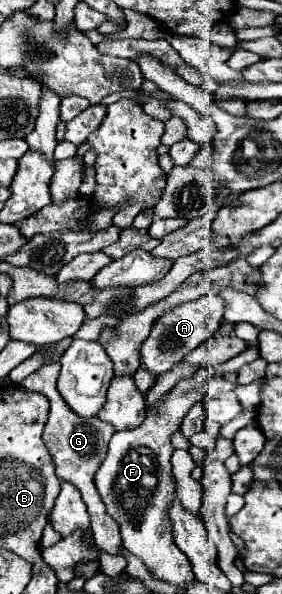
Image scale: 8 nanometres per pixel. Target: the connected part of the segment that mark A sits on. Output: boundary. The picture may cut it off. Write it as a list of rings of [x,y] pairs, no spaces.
[[[207,294],[207,296],[197,298],[193,302],[183,302],[177,308],[165,312],[153,324],[151,334],[147,336],[147,340],[139,348],[141,366],[145,366],[155,376],[171,370],[171,366],[175,362],[181,362],[183,356],[187,356],[201,342],[205,342],[205,338],[213,336],[219,330],[221,320],[223,320],[223,312],[225,312],[225,300],[221,296],[215,296],[215,294]]]

